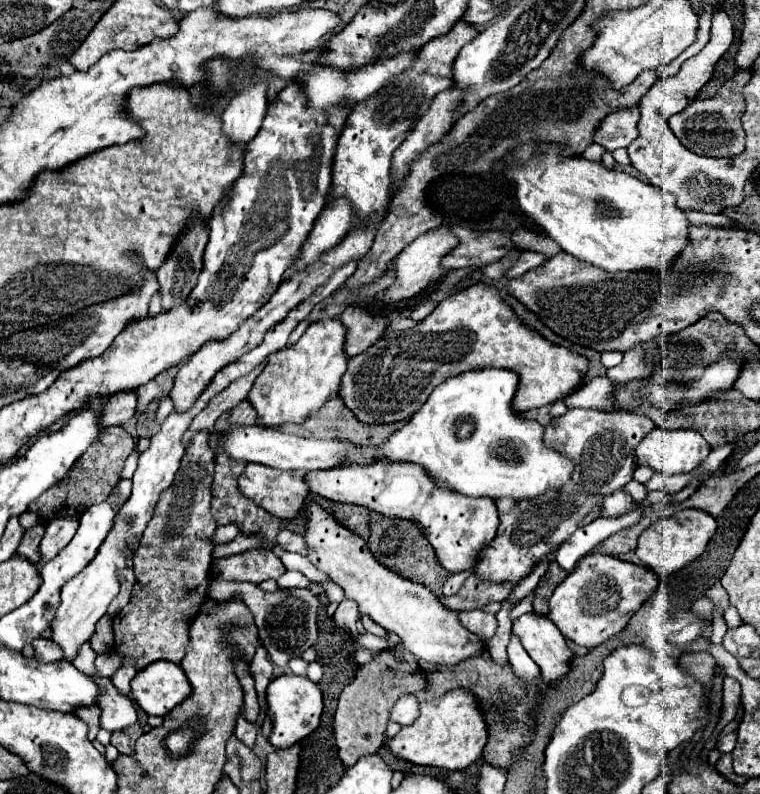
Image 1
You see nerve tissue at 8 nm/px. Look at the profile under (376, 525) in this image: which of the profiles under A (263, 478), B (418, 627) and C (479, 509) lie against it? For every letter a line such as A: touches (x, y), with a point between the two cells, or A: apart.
A: apart
B: touches (397, 572)
C: touches (422, 531)

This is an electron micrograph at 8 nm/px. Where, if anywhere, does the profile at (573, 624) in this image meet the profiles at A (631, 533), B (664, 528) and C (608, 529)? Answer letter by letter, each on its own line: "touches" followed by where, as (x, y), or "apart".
A: touches (605, 553)
B: touches (653, 571)
C: touches (577, 560)

